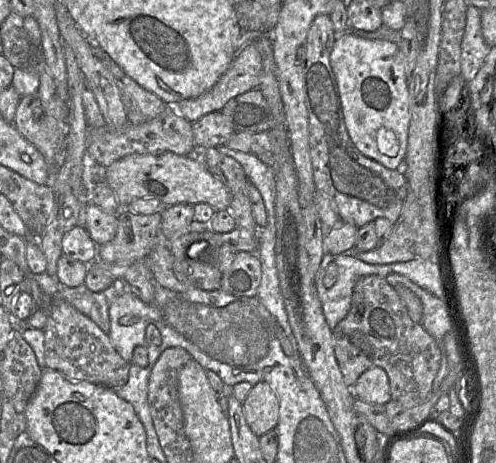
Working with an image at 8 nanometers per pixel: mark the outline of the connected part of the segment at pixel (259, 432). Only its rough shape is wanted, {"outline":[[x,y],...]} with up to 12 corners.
{"outline":[[264,381],[242,402],[244,417],[260,437],[275,429],[279,400]]}

